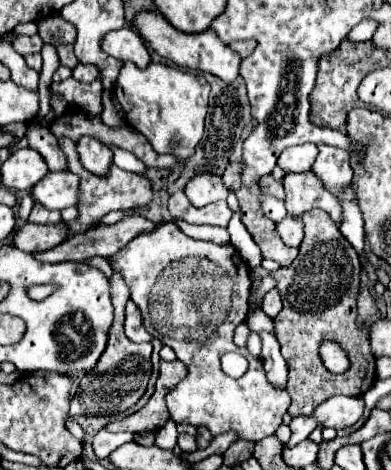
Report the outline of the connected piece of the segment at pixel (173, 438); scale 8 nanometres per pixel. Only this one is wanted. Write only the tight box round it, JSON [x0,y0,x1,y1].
[153,417,177,451]

